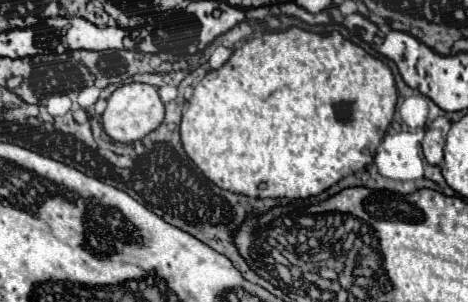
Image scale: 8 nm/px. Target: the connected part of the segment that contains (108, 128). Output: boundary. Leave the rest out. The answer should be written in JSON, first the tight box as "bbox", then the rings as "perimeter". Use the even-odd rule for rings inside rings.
{"bbox":[102,83,164,143],"perimeter":[[[126,83],[108,97],[108,107],[102,113],[102,125],[110,139],[118,143],[132,143],[154,131],[164,121],[164,103],[158,97],[158,89],[146,83]]]}

